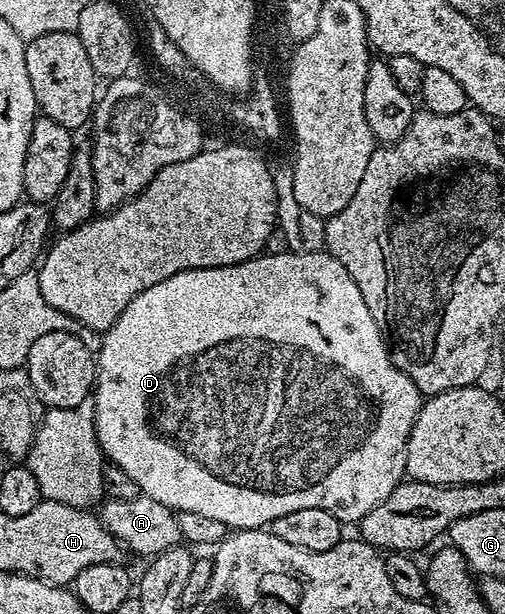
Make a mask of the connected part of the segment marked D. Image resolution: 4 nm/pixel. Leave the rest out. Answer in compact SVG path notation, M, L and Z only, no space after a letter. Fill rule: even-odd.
M328 252L316 254L270 253L263 253L259 257L250 258L247 262L241 262L235 266L217 266L216 268L176 272L176 276L168 276L168 280L160 280L160 284L152 284L152 288L140 292L140 296L136 296L132 300L132 304L128 304L128 308L124 308L124 312L120 312L118 319L101 335L102 347L97 347L96 350L96 381L92 391L92 401L98 443L103 455L113 465L124 468L124 472L128 472L128 476L132 476L132 480L136 480L136 484L139 485L141 493L145 497L156 500L175 512L200 512L200 516L212 516L212 520L220 520L220 524L234 530L257 530L269 527L270 523L276 520L276 516L285 516L287 512L297 512L299 508L324 508L328 512L332 512L332 516L339 518L343 524L350 524L350 522L358 524L361 523L365 514L372 512L372 508L376 508L376 504L383 502L407 477L408 436L412 432L412 424L416 420L416 416L422 411L424 396L418 391L416 384L412 384L412 380L408 376L404 376L404 372L400 372L400 368L396 368L392 364L390 353L386 351L386 342L382 338L382 333L378 331L376 320L372 320L372 312L368 312L368 304L364 304L364 296L360 296L360 288L356 288L352 276L348 276L348 272L344 268L344 264L340 264L340 260L336 260Z

